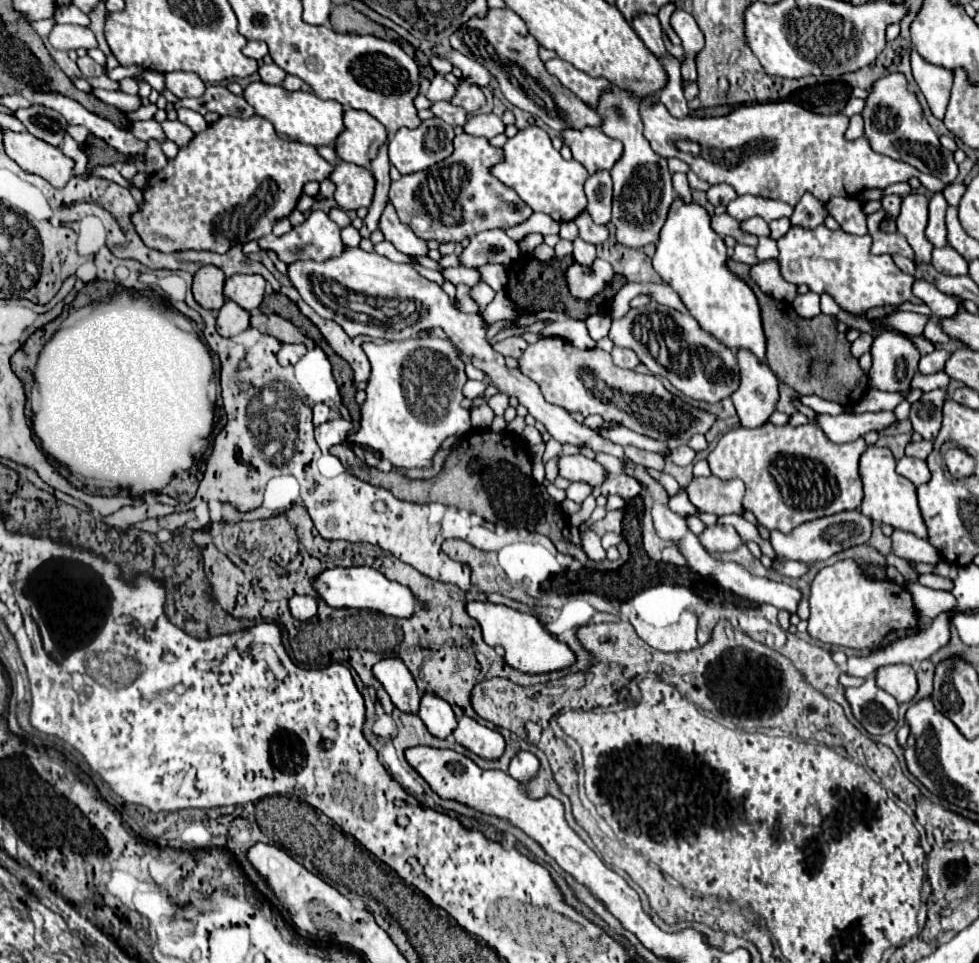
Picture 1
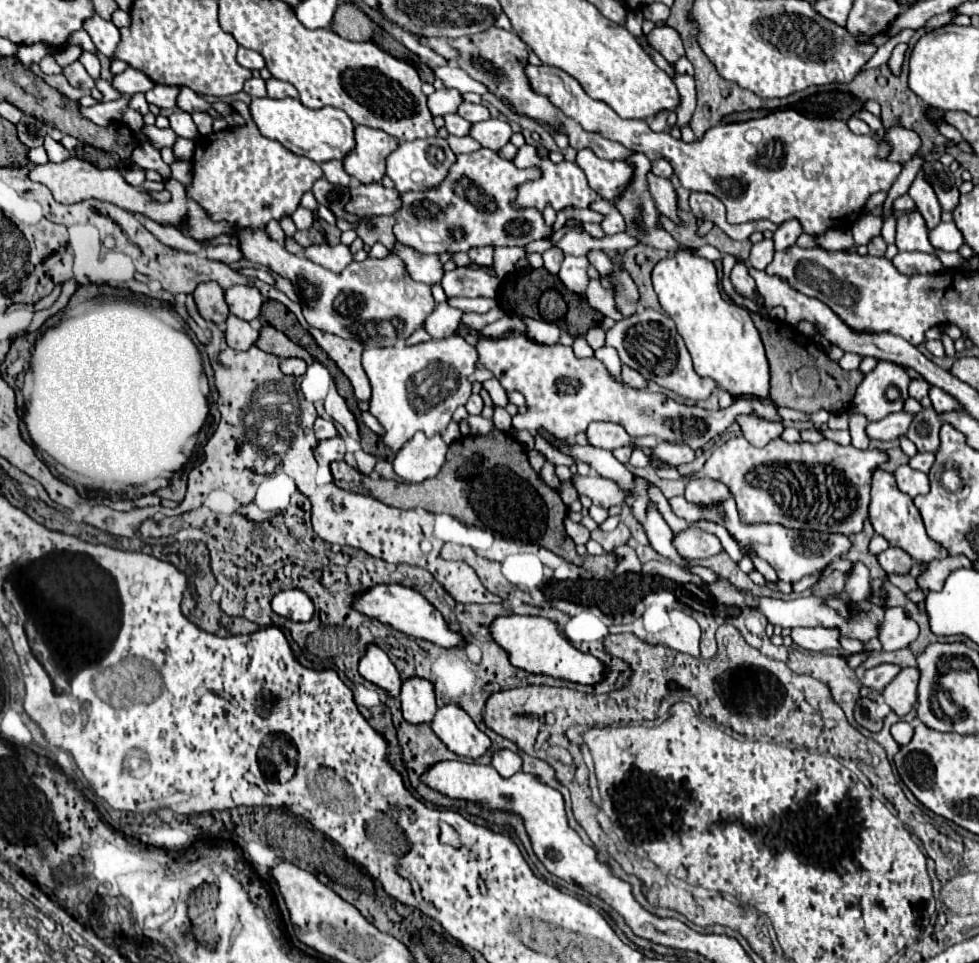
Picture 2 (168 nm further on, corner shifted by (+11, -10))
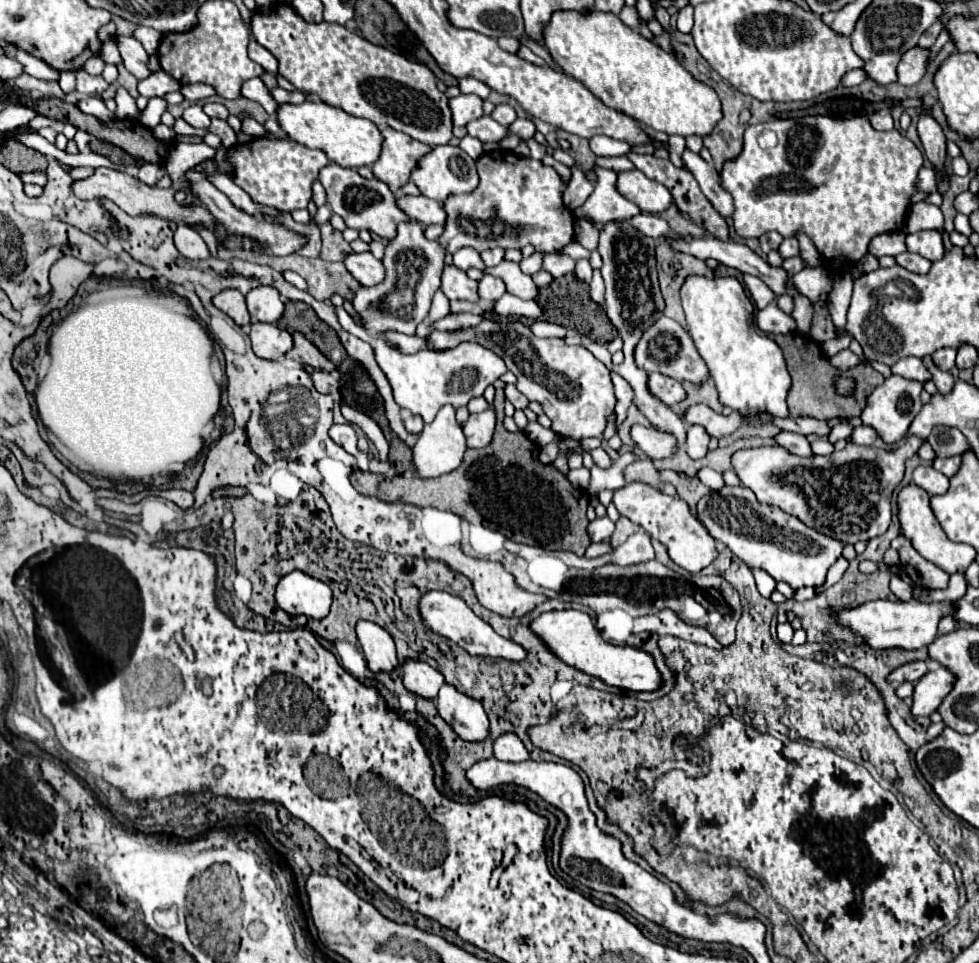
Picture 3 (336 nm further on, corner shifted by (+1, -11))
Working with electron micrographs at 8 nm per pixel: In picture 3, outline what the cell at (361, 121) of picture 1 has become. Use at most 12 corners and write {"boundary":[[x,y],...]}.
{"boundary":[[385,129],[373,165],[379,181],[397,193],[431,147]]}

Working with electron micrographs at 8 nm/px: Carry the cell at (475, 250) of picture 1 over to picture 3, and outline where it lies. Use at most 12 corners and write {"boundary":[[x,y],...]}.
{"boundary":[[489,249],[481,253],[487,267],[503,261],[503,249]]}

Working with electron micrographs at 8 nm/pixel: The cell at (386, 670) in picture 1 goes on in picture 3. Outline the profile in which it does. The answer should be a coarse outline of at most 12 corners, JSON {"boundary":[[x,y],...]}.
{"boundary":[[357,621],[357,639],[371,671],[393,671],[391,635],[373,621]]}

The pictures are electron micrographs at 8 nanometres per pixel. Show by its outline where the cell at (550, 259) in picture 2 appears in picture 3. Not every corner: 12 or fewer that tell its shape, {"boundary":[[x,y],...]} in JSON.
{"boundary":[[543,253],[543,271],[553,279],[575,269],[565,253]]}

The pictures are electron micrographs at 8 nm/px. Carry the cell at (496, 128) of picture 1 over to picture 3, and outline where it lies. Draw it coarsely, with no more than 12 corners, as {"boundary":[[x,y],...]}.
{"boundary":[[517,119],[509,125],[511,135],[531,139],[535,125],[531,119]]}

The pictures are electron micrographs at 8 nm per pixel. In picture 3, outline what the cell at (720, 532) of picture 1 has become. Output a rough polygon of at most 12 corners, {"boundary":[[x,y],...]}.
{"boundary":[[645,483],[615,491],[621,515],[699,573],[715,539],[683,499]]}

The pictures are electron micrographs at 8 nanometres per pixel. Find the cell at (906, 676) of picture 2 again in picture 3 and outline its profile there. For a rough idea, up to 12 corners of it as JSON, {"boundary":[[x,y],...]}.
{"boundary":[[947,667],[915,683],[913,715],[933,715],[951,693]]}

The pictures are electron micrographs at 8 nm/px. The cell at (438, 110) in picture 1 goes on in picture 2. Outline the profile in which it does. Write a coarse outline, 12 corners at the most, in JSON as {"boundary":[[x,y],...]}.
{"boundary":[[457,114],[445,116],[445,128],[453,136],[467,136],[469,124]]}

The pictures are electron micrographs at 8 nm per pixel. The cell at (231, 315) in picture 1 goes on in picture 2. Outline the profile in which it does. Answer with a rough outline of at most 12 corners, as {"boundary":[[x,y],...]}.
{"boundary":[[229,314],[225,342],[235,350],[255,344],[259,332]]}

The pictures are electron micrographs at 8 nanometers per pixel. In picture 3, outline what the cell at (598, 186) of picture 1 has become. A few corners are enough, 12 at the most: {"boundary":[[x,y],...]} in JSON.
{"boundary":[[637,215],[631,225],[657,239],[671,227],[659,215]]}

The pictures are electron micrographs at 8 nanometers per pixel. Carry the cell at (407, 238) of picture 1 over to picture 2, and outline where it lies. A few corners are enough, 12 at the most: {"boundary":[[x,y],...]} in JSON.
{"boundary":[[395,242],[393,254],[417,282],[437,284],[443,276],[439,256],[417,254]]}

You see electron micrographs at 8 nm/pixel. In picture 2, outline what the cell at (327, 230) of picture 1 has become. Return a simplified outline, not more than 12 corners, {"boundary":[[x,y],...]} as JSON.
{"boundary":[[315,242],[303,250],[311,262],[341,272],[353,260],[345,244]]}

